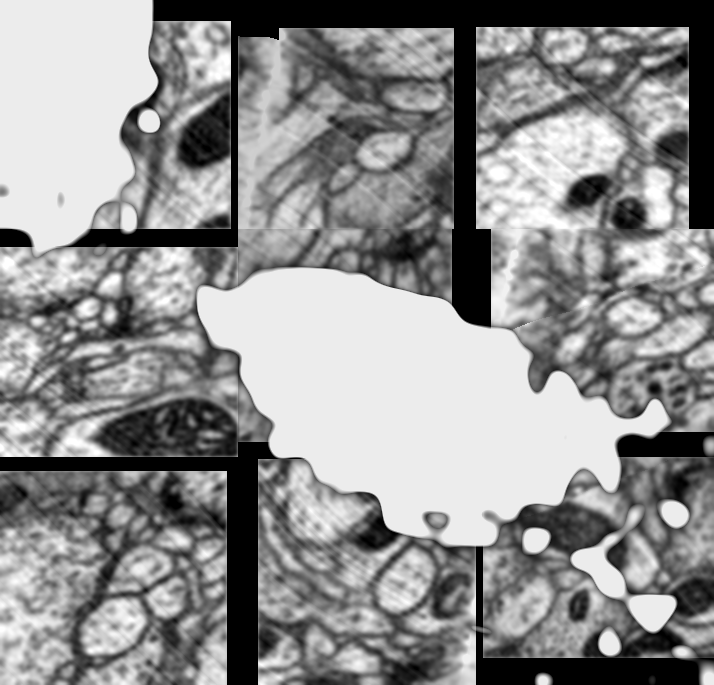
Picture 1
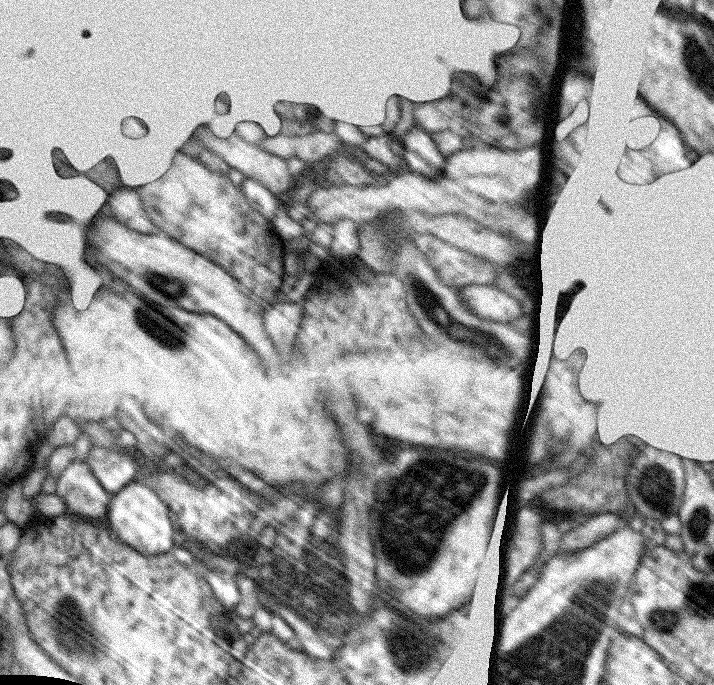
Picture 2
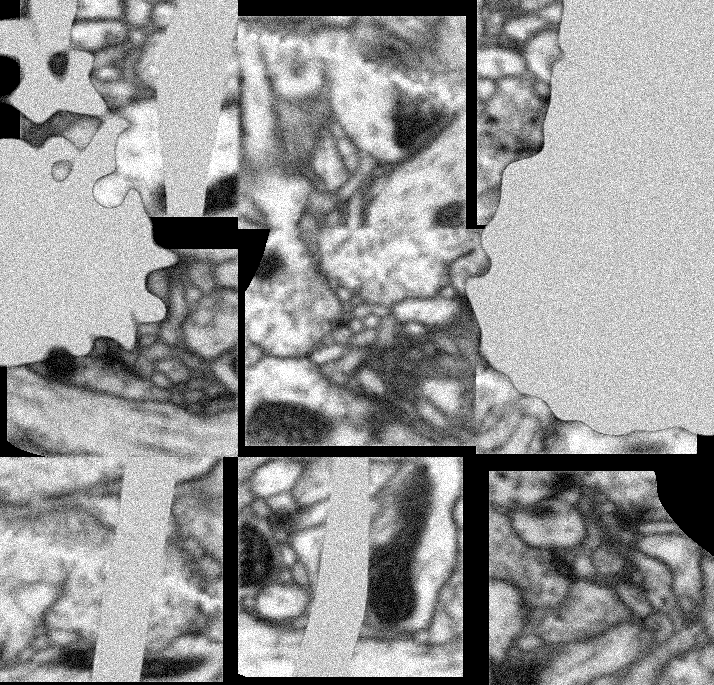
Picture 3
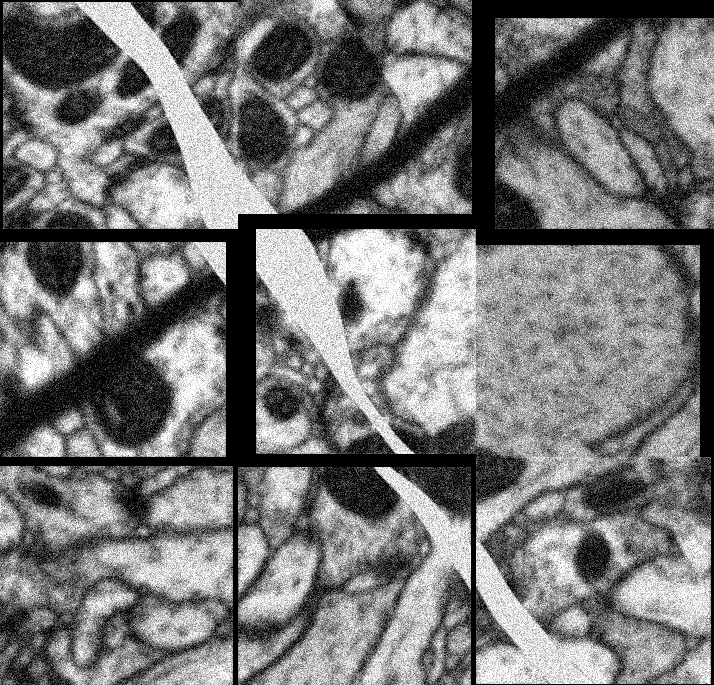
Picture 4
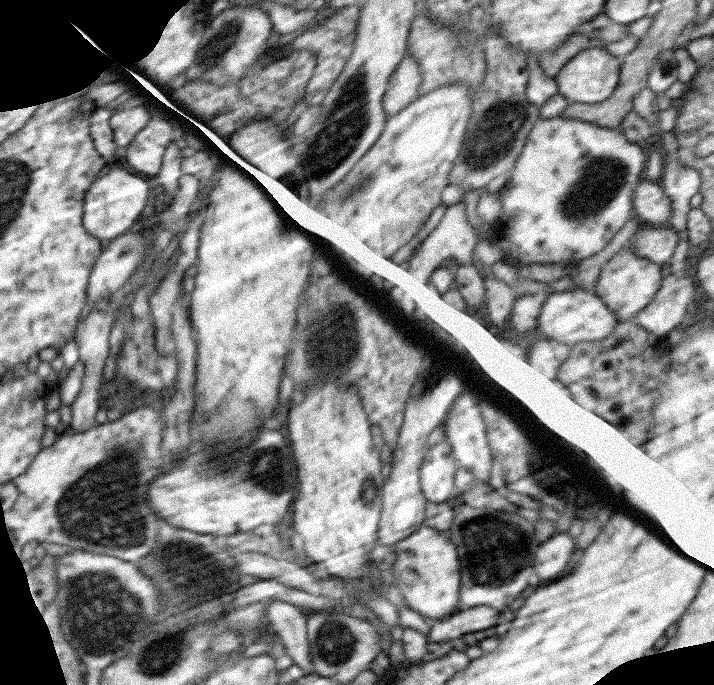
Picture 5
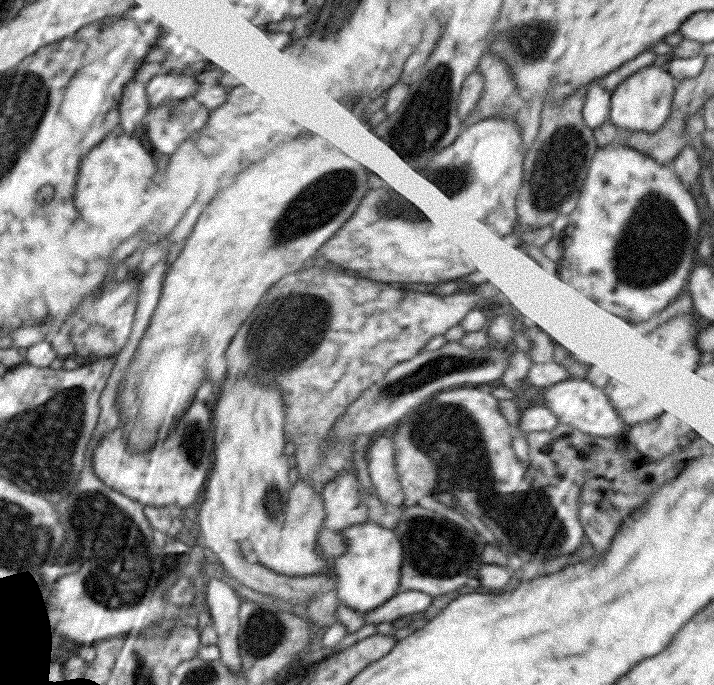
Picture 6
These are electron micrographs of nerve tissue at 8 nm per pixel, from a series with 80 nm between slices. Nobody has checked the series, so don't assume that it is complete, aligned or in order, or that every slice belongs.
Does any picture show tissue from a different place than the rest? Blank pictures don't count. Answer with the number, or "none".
4

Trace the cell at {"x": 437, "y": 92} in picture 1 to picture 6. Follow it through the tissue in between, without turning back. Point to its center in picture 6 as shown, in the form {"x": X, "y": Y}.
{"x": 704, "y": 27}

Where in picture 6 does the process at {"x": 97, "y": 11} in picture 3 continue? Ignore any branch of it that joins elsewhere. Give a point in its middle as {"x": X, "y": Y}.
{"x": 179, "y": 86}

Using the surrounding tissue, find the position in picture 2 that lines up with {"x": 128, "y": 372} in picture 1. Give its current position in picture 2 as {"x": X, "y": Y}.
{"x": 322, "y": 560}

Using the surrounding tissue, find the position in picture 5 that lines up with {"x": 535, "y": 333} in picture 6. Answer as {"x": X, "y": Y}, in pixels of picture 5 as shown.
{"x": 500, "y": 263}

